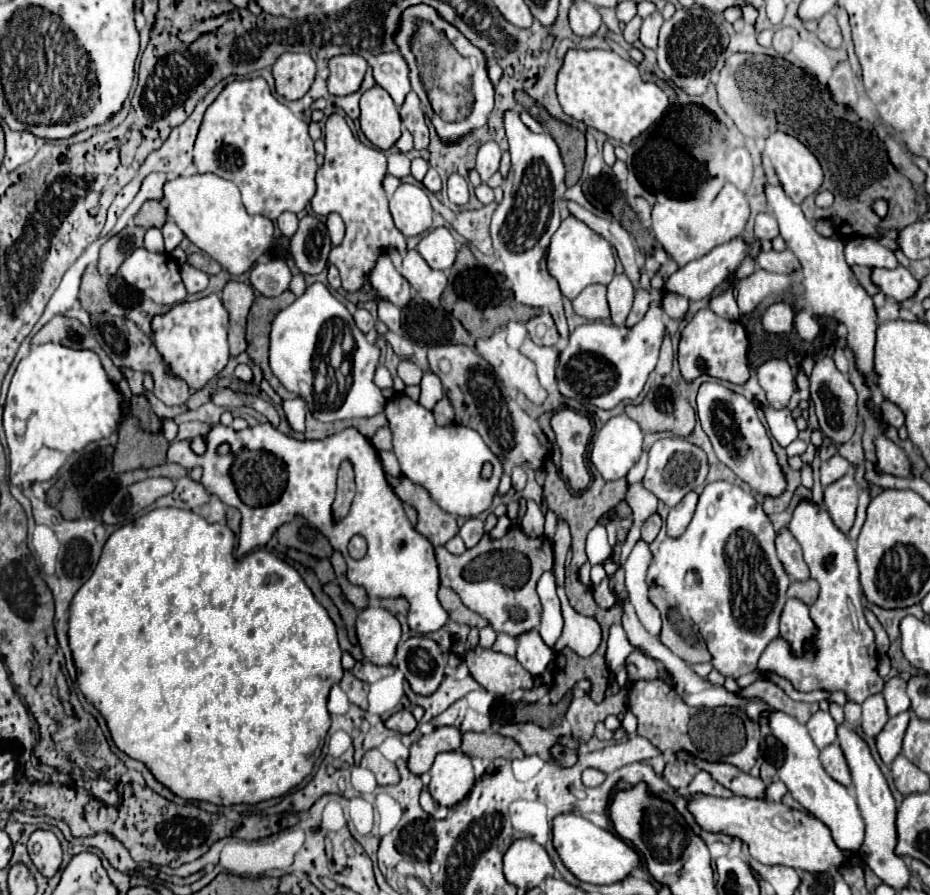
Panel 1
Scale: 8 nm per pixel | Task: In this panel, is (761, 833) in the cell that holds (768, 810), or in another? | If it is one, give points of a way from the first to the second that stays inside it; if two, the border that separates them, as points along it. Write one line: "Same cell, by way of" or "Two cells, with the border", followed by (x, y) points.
Same cell, by way of (760, 818)

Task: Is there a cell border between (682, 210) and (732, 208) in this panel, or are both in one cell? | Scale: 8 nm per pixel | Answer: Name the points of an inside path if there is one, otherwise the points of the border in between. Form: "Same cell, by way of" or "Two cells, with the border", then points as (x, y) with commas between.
Same cell, by way of (716, 209), (731, 207)

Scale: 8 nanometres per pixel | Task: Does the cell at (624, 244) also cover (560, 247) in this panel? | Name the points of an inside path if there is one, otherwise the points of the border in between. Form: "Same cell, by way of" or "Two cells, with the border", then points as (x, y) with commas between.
Two cells, with the border (568, 215), (573, 215), (582, 223), (588, 225), (592, 231), (604, 237), (615, 252)

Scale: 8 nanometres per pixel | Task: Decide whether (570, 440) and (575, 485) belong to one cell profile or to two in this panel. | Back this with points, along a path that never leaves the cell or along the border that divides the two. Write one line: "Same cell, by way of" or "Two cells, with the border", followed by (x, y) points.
Same cell, by way of (579, 473)

